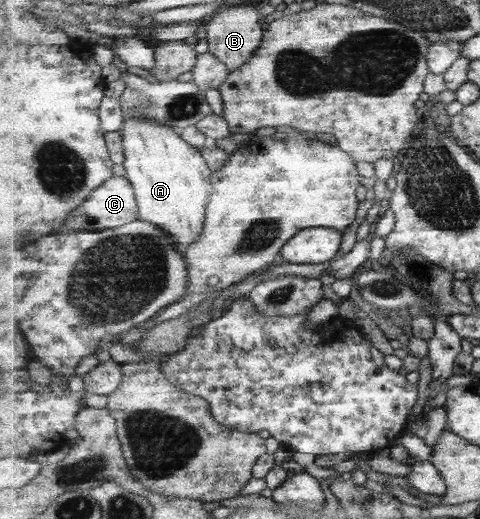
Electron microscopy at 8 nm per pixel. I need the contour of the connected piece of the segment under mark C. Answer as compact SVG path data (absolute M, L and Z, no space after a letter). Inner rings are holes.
M114 176L73 211L67 228L101 232L114 229L140 218L136 190L125 177Z

